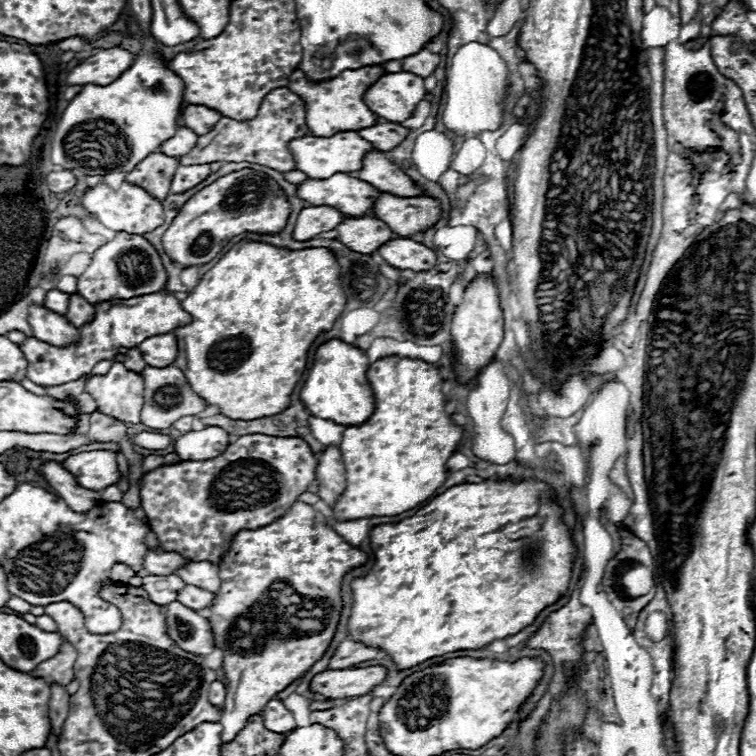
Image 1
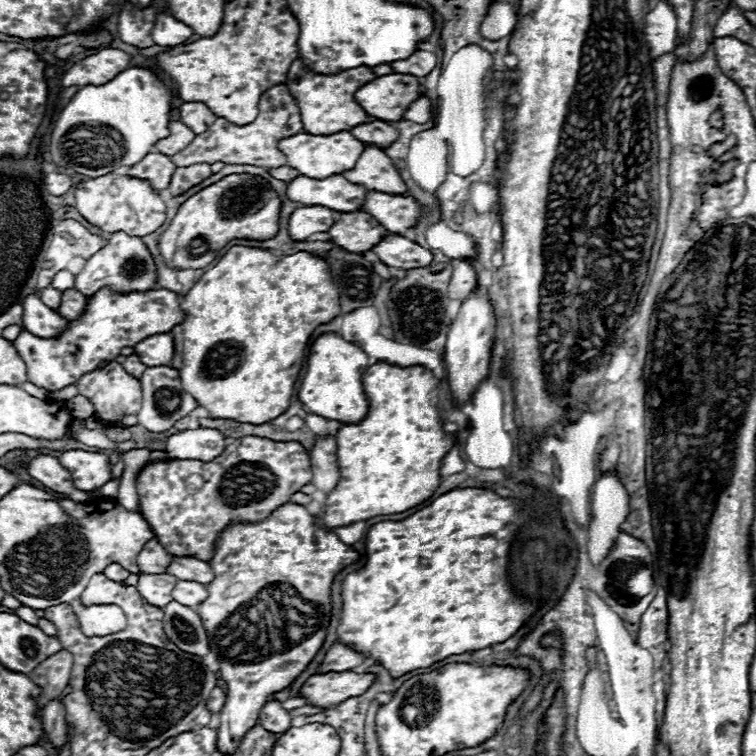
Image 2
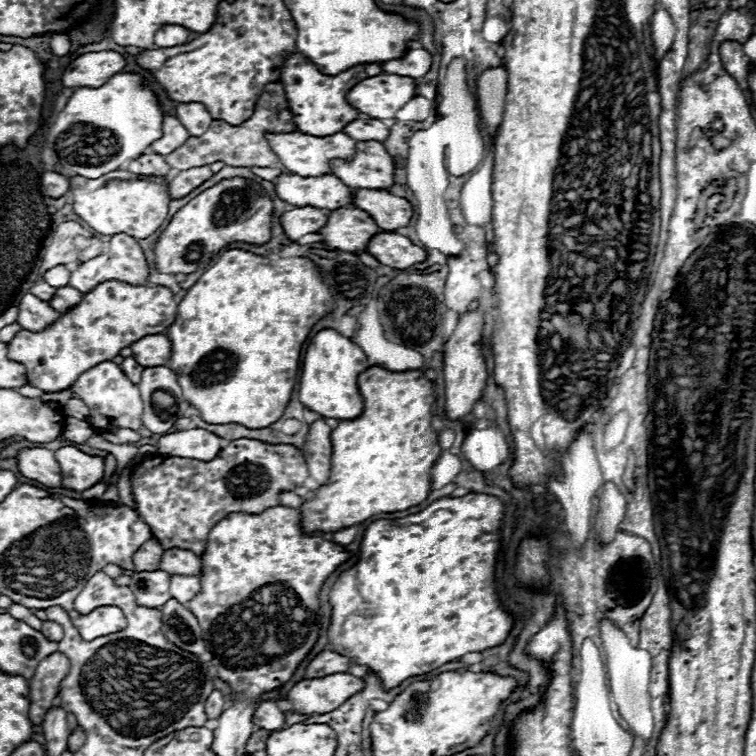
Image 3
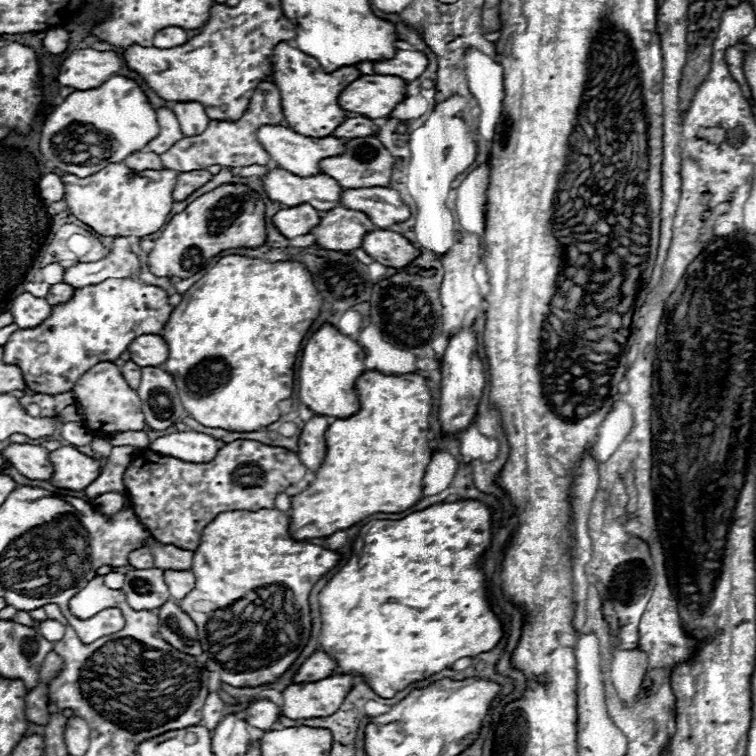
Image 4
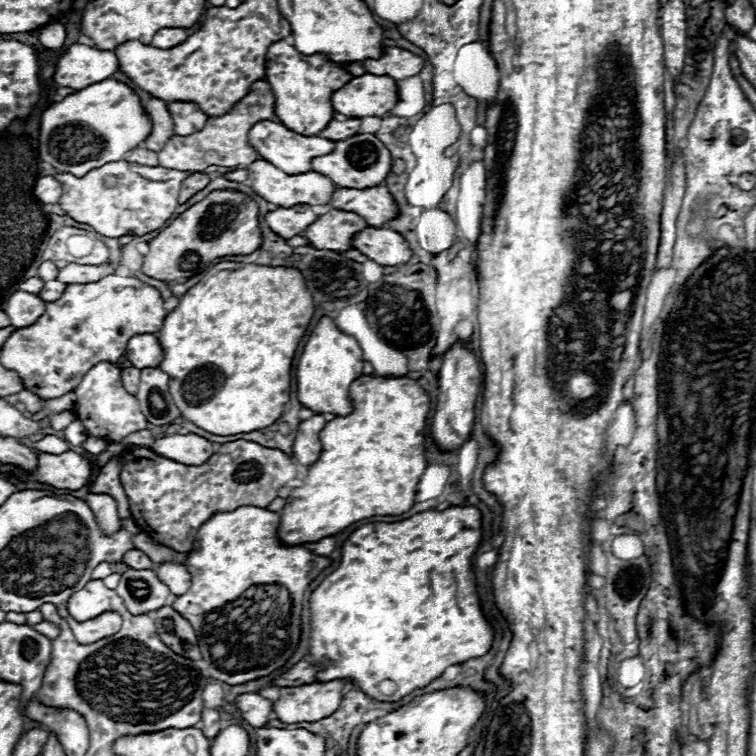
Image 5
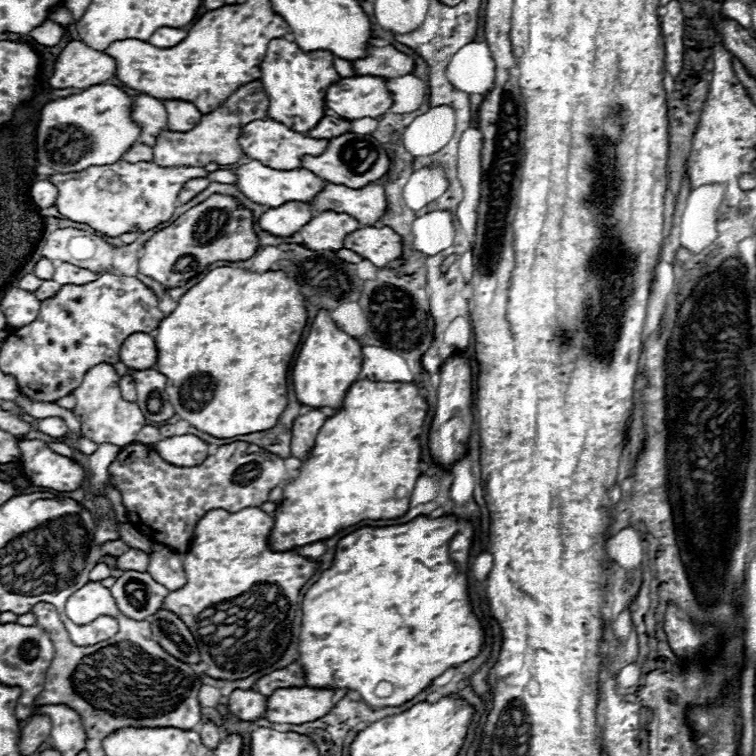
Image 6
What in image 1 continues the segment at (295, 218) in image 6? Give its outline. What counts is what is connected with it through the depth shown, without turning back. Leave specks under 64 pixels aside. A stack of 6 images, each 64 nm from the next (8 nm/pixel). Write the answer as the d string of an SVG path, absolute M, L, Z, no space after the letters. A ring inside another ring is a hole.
M308 206L298 214L294 238L312 240L322 232L334 230L344 220L344 214L332 206Z

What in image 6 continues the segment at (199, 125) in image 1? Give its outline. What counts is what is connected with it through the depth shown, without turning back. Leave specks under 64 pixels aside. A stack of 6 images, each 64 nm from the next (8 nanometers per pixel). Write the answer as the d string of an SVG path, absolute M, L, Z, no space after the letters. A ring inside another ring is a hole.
M166 100L164 106L168 112L168 128L176 132L192 130L192 126L196 126L196 122L200 122L202 118L202 112L192 102Z

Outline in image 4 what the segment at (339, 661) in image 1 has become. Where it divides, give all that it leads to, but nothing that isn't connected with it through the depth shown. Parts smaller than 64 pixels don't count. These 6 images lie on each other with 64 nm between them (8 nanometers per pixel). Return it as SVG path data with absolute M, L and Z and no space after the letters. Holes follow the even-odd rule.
M318 650L318 652L314 652L314 654L300 666L298 674L294 676L294 682L296 682L296 684L302 684L302 682L322 680L322 678L326 678L334 668L336 668L336 660Z

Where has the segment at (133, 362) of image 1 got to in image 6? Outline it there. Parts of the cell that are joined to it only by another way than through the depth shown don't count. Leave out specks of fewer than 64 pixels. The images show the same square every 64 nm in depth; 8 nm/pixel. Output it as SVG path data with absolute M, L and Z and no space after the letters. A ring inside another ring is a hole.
M124 374L120 378L120 390L122 390L122 396L130 402L136 402L136 384L134 384L134 378L132 374Z

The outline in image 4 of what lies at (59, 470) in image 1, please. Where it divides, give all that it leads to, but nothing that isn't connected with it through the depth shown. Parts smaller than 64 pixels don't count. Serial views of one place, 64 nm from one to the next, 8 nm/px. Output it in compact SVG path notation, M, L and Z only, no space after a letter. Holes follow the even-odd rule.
M10 444L2 454L8 458L8 462L26 478L30 480L46 480L52 478L52 464L50 464L50 452L42 446L30 446L30 444Z

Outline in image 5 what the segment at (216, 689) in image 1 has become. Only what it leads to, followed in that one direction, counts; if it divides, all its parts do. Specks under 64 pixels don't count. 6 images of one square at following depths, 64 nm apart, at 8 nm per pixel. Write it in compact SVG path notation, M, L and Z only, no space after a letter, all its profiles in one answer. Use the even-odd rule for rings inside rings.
M204 708L204 710L202 710L200 726L202 726L202 732L204 732L208 738L214 738L214 736L220 732L220 728L222 728L218 708Z

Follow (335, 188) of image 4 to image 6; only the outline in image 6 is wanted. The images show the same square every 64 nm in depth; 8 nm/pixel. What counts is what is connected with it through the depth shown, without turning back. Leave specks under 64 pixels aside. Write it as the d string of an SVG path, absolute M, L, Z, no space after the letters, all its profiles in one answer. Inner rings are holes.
M256 160L238 166L234 172L238 174L236 186L242 190L242 194L248 196L252 202L268 204L268 206L282 206L284 202L310 202L326 186L326 180L316 178L316 174L312 174L310 170L274 170Z

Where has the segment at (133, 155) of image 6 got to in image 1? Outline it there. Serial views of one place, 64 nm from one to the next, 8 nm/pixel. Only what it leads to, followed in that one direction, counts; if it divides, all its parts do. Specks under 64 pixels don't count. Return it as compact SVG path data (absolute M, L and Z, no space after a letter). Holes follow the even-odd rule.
M154 152L148 158L144 158L132 172L128 172L126 180L130 184L142 186L156 200L164 200L170 192L170 182L176 168L178 168L176 158Z

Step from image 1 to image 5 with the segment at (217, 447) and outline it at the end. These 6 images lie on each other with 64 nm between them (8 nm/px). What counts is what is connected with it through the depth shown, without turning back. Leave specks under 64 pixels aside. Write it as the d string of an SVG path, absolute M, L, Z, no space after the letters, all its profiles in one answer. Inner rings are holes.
M170 434L150 446L156 454L188 466L200 466L214 454L214 444L198 434Z

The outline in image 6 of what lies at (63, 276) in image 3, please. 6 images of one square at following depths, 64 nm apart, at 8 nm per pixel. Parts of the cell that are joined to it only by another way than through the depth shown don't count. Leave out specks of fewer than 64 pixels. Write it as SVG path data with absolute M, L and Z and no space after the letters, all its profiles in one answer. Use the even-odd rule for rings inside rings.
M42 258L42 260L36 264L34 274L36 274L38 278L42 278L42 280L50 280L52 274L54 274L54 266L52 266L52 262L50 262L48 258Z

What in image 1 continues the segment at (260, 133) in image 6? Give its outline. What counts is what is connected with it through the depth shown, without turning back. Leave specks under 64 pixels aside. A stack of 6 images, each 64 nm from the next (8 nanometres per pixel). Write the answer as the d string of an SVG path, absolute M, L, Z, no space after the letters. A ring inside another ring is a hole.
M338 132L330 138L320 138L320 136L304 136L304 138L296 138L290 142L290 150L294 154L296 166L300 172L308 174L310 178L330 178L332 174L338 172L358 172L362 170L362 160L364 156L374 150L372 142L364 140L358 132Z

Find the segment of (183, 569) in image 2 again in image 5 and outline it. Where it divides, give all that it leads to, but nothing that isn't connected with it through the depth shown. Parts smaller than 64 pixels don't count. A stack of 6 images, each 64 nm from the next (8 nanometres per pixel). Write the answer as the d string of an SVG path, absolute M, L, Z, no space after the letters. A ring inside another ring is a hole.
M138 534L138 536L134 536L134 546L136 546L138 550L142 550L144 554L148 554L154 564L162 564L162 562L186 564L186 558L188 558L188 554L176 552L176 550L172 550L172 548L168 548L168 546L156 542L156 540L152 540L152 538L148 538L148 534Z

